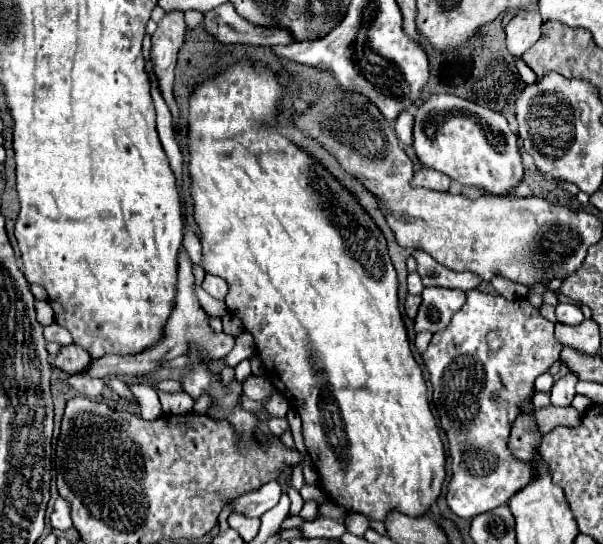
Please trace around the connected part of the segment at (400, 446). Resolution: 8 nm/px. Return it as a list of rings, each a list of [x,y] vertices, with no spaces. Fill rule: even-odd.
[[[240,62],[226,70],[224,74],[206,80],[190,98],[190,130],[188,130],[188,146],[190,146],[190,176],[192,176],[192,198],[194,198],[194,218],[200,226],[200,242],[204,254],[204,268],[208,274],[216,274],[228,282],[226,306],[232,316],[240,318],[244,330],[252,334],[256,354],[262,360],[264,372],[274,384],[278,392],[282,392],[290,404],[298,410],[302,418],[302,438],[306,450],[314,462],[318,472],[318,486],[326,492],[328,500],[336,506],[350,512],[360,512],[372,520],[384,522],[388,512],[400,510],[406,516],[420,518],[432,508],[438,500],[444,480],[446,480],[446,452],[438,434],[438,426],[434,414],[428,404],[426,380],[422,376],[422,368],[412,356],[406,326],[402,322],[402,314],[398,308],[398,280],[396,270],[390,262],[386,250],[386,238],[372,222],[372,218],[360,208],[358,200],[336,180],[332,178],[316,160],[312,160],[304,150],[294,146],[288,138],[278,132],[272,132],[266,122],[274,120],[278,104],[282,100],[284,88],[272,70],[254,66],[252,62]]]

